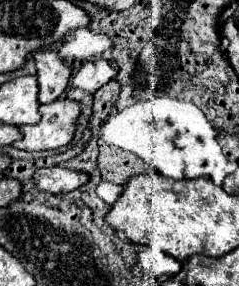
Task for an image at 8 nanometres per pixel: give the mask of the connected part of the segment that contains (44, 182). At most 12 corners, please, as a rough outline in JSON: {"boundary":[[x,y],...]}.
{"boundary":[[63,167],[39,169],[33,183],[39,191],[69,193],[87,175]]}

